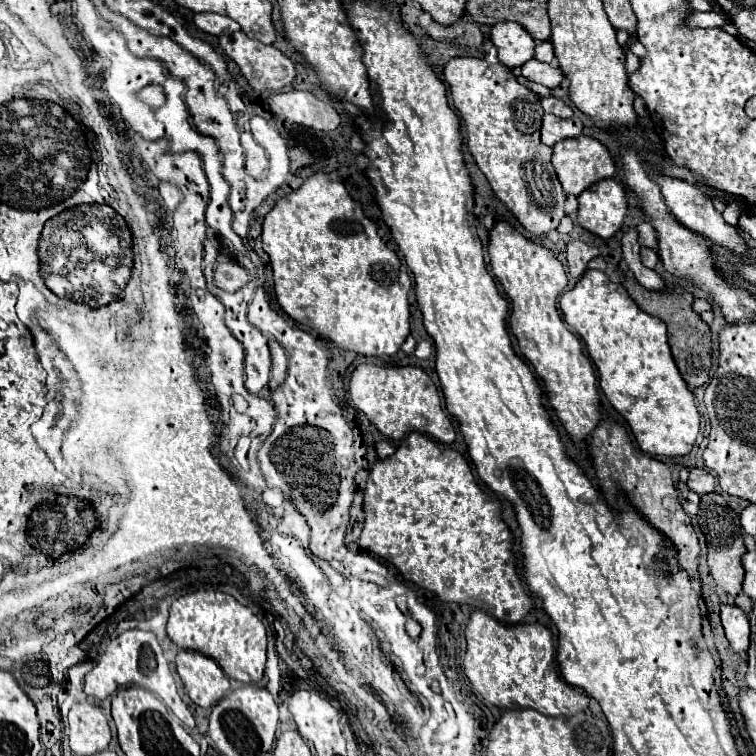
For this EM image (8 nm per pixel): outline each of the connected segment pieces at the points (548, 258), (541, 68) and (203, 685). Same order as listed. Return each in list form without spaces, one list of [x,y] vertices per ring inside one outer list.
[[[497,221],[489,231],[491,271],[499,279],[511,301],[511,329],[519,341],[521,353],[545,381],[549,401],[577,443],[585,445],[585,437],[601,419],[597,379],[589,357],[583,353],[579,337],[563,321],[557,299],[567,287],[567,273],[555,253],[521,235],[509,221]]]
[[[529,59],[523,67],[521,67],[521,75],[535,81],[535,83],[541,83],[549,89],[555,89],[561,85],[563,81],[563,71],[555,65],[549,65],[549,63],[543,63],[543,61],[537,61],[537,59]]]
[[[181,649],[177,653],[177,671],[187,695],[199,707],[215,705],[229,691],[229,677],[203,653]]]

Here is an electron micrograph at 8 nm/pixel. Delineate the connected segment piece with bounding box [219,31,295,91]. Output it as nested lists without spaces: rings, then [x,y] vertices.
[[[243,31],[237,33],[229,33],[229,35],[219,35],[219,45],[221,49],[227,53],[227,57],[231,57],[241,73],[247,77],[249,85],[255,91],[265,91],[265,89],[283,89],[287,85],[293,83],[295,79],[295,65],[291,63],[289,57],[285,57],[277,47],[273,45],[265,45],[257,39],[249,39]]]

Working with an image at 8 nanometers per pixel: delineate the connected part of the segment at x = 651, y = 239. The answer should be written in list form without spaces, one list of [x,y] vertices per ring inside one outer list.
[[[639,223],[637,225],[637,233],[639,233],[639,245],[643,247],[649,247],[649,249],[657,249],[657,231],[653,229],[653,225],[649,223]]]

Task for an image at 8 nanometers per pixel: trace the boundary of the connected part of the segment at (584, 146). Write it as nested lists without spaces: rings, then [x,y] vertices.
[[[579,135],[579,137],[573,137],[569,141],[555,143],[551,161],[553,161],[553,169],[563,185],[563,191],[567,195],[579,195],[587,187],[591,187],[593,183],[615,175],[615,161],[609,153],[609,149],[603,143],[599,143],[597,139],[587,137],[587,135]]]

